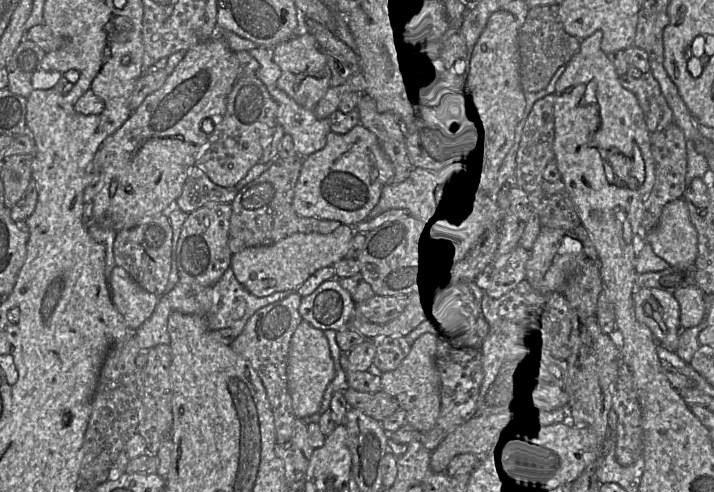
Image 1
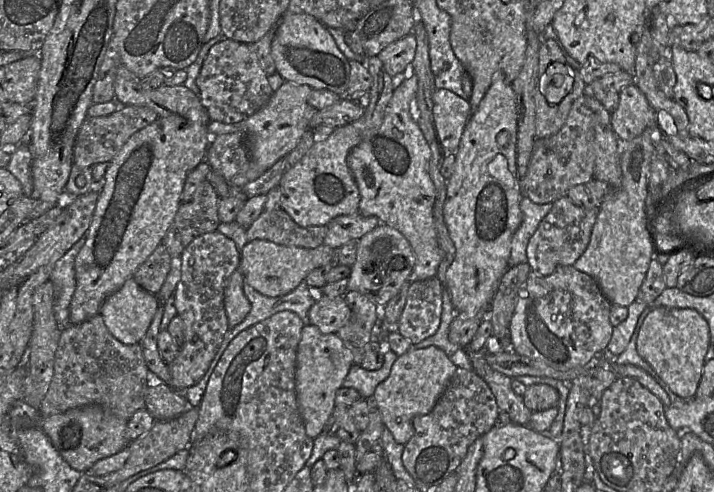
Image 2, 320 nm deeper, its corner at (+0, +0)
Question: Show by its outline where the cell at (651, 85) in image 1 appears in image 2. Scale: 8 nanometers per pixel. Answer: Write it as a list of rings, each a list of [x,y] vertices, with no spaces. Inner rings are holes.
[[[632,82],[619,92],[619,104],[611,113],[611,127],[621,143],[627,143],[651,130],[655,113],[646,96]]]

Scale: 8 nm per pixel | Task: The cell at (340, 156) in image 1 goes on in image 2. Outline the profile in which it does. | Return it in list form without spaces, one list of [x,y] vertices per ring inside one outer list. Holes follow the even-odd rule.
[[[378,56],[365,57],[365,65],[372,76],[372,85],[368,92],[370,103],[363,116],[350,124],[335,127],[327,138],[316,140],[300,161],[284,172],[279,181],[280,207],[300,227],[327,226],[336,217],[358,213],[360,195],[346,158],[352,148],[380,126],[394,91],[392,77],[385,71]]]

